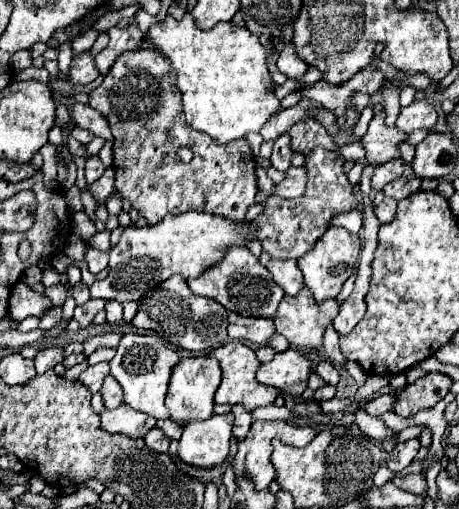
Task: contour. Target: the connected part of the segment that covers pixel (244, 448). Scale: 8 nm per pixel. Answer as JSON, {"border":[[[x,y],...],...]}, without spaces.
{"border":[[[253,421],[247,437],[243,441],[239,441],[239,451],[233,461],[233,469],[235,469],[235,473],[243,473],[247,479],[251,479],[257,489],[267,489],[269,483],[275,479],[275,467],[271,463],[273,441],[279,439],[285,445],[303,447],[303,445],[309,445],[315,435],[317,435],[317,431],[307,425],[297,427],[297,425],[289,425],[287,421]]]}

